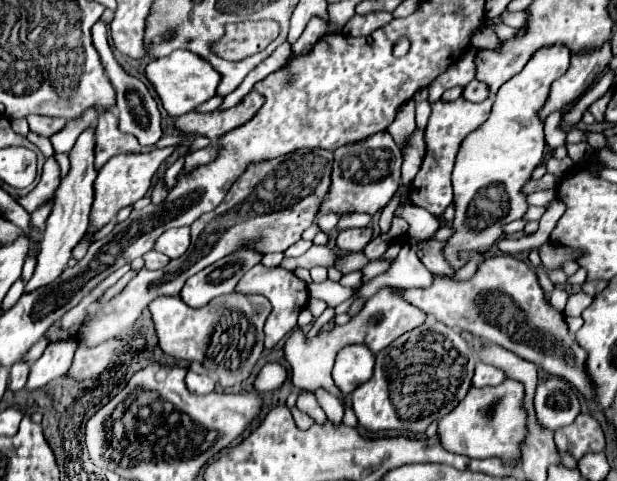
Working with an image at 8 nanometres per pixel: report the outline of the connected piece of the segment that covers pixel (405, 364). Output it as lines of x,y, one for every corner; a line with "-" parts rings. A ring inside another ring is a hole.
428,321
400,335
376,355
374,375
352,393
358,423
368,431
422,433
432,421
448,415
468,393
474,373
474,353
460,331
440,321

